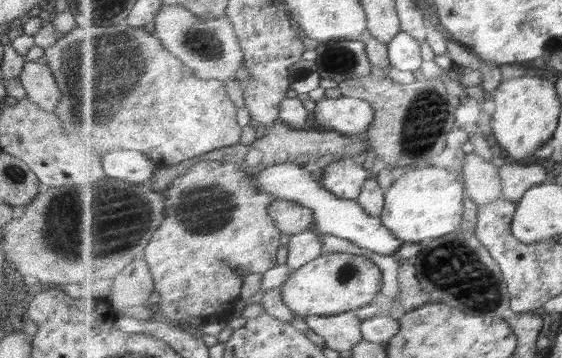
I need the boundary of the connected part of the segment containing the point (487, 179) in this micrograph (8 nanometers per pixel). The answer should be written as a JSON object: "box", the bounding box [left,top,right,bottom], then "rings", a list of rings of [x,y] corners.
{"box":[463,152,503,206],"rings":[[[472,152],[464,157],[463,175],[468,197],[480,206],[503,197],[501,167]]]}

